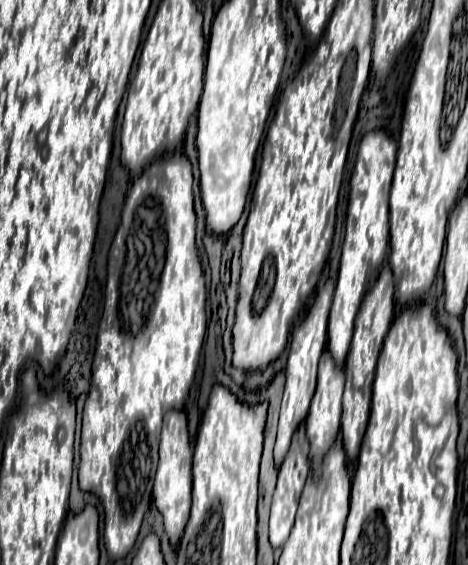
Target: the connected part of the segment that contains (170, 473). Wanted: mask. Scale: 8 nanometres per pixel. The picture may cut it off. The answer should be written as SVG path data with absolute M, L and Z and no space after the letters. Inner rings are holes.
M171 410L163 420L163 432L161 432L161 446L159 446L159 468L155 476L153 486L153 502L157 510L163 516L165 534L169 536L169 542L173 546L179 544L185 524L189 520L191 510L191 462L193 462L193 450L189 444L189 432L187 432L187 416L181 410Z

